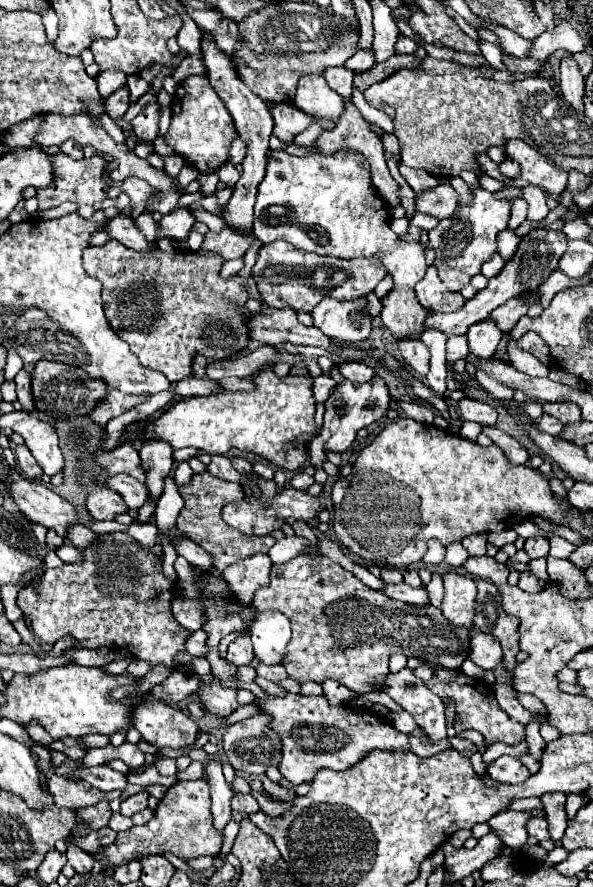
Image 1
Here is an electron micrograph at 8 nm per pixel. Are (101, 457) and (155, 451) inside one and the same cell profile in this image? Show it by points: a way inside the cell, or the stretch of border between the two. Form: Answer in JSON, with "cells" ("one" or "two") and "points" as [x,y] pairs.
{"cells":"two","points":[[139,452],[139,461],[141,461],[141,469],[143,470],[143,473],[146,475],[146,479],[143,482]]}

